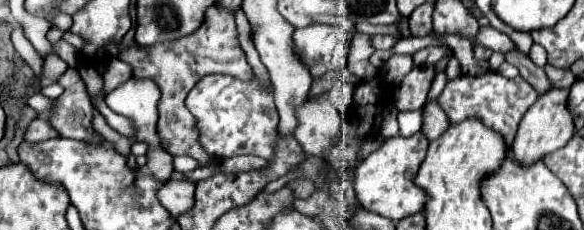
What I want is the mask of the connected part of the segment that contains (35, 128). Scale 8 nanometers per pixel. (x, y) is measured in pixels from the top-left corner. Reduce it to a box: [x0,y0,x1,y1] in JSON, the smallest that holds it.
[23,119,57,141]

